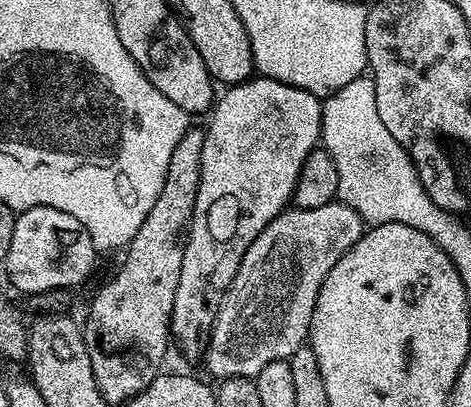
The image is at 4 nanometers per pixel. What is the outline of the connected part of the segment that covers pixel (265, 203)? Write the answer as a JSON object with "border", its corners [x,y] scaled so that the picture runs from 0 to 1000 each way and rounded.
{"border":[[[533,187],[520,201],[503,201],[499,211],[473,219],[467,238],[456,248],[444,273],[442,292],[446,302],[433,310],[437,332],[433,334],[433,373],[425,373],[425,462],[416,472],[416,521],[408,521],[408,550],[395,575],[395,607],[391,609],[391,639],[382,658],[382,698],[374,698],[369,720],[369,754],[361,769],[361,816],[367,838],[378,838],[378,850],[386,857],[386,870],[395,880],[427,882],[437,867],[439,840],[446,833],[446,808],[459,786],[463,749],[471,744],[471,730],[480,722],[480,710],[493,698],[501,668],[510,658],[510,639],[518,639],[518,619],[569,560],[569,550],[588,526],[618,504],[624,464],[633,457],[633,435],[645,413],[645,393],[677,356],[684,337],[684,258],[677,233],[654,226],[645,216],[628,216],[586,197],[580,187]]]}

